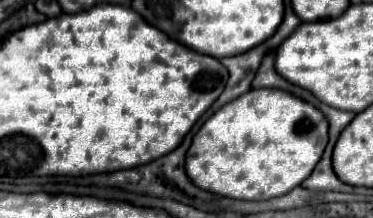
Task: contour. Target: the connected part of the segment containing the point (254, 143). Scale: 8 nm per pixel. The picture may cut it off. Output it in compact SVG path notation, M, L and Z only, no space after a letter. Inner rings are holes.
M251 89L203 123L187 151L185 169L205 191L231 199L273 199L311 175L325 151L327 131L325 115L311 103L281 89Z

